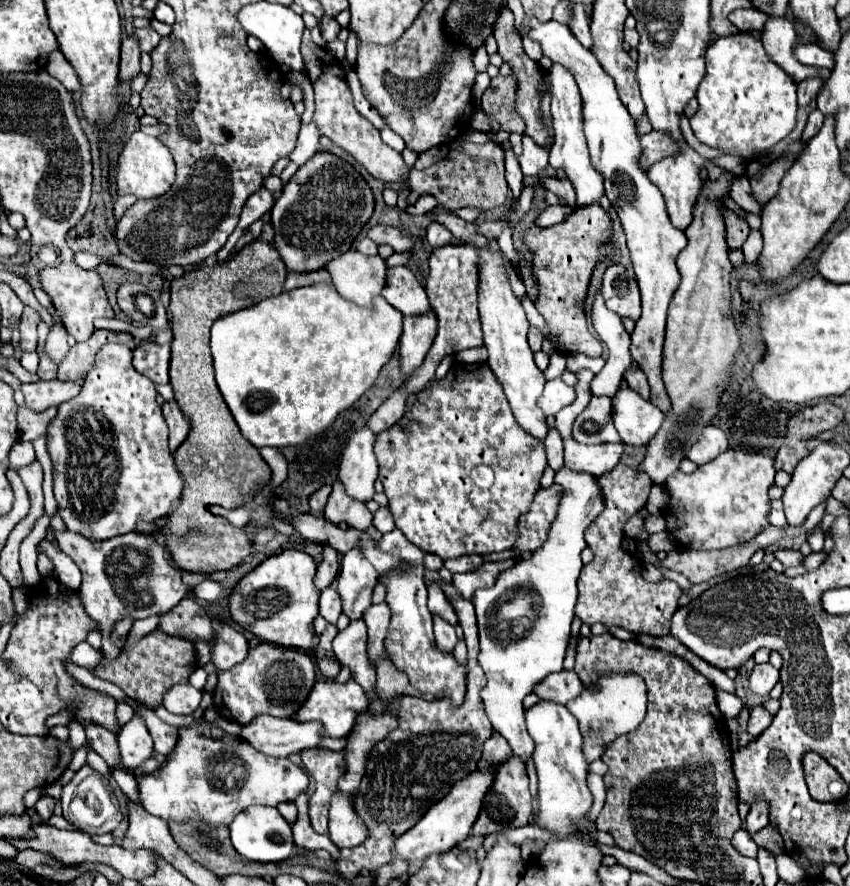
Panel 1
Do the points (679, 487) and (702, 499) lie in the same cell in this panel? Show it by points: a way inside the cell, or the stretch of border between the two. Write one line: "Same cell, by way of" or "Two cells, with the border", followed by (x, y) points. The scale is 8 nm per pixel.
Same cell, by way of (690, 496)

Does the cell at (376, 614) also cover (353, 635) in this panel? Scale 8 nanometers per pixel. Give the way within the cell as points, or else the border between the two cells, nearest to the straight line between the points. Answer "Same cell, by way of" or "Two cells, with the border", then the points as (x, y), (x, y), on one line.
Two cells, with the border (363, 619), (367, 626), (367, 649), (369, 652), (369, 657), (371, 658), (372, 664), (375, 665)

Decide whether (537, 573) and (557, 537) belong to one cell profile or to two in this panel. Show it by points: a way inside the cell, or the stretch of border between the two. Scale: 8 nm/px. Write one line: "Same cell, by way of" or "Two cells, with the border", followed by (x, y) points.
Same cell, by way of (555, 560)

